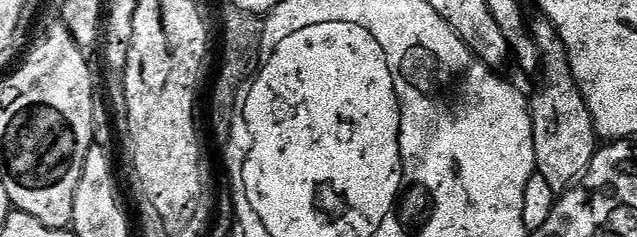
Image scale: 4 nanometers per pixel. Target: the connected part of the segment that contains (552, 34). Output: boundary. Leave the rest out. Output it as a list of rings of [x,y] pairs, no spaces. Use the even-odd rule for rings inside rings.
[[[533,20],[530,28],[534,43],[538,43],[542,77],[545,77],[544,86],[530,101],[536,167],[552,189],[564,191],[577,184],[590,167],[592,156],[598,148],[596,124],[592,122],[588,104],[580,93],[577,78],[572,76],[572,63],[568,60],[564,40],[551,20]]]

